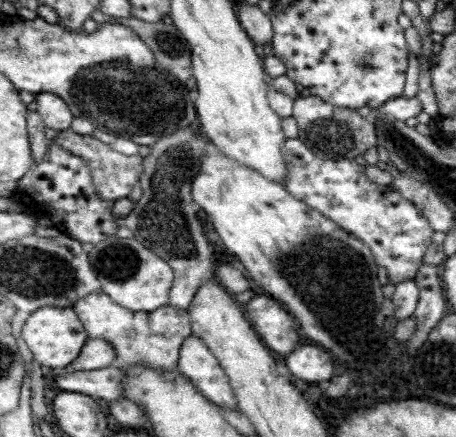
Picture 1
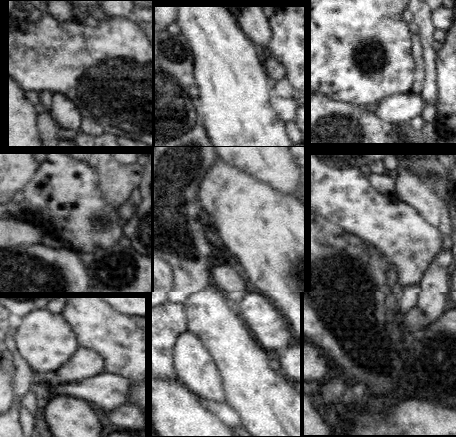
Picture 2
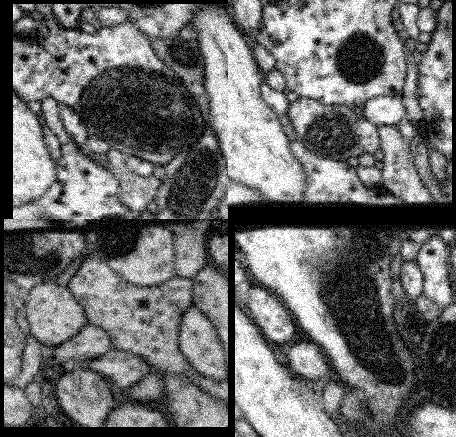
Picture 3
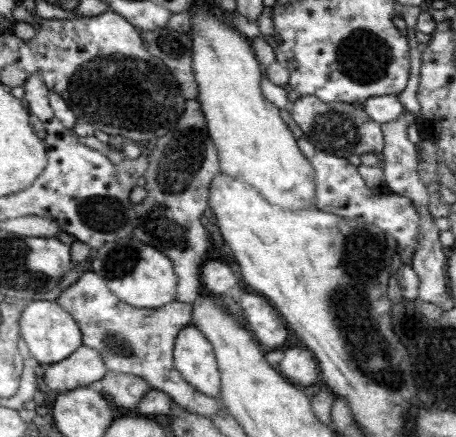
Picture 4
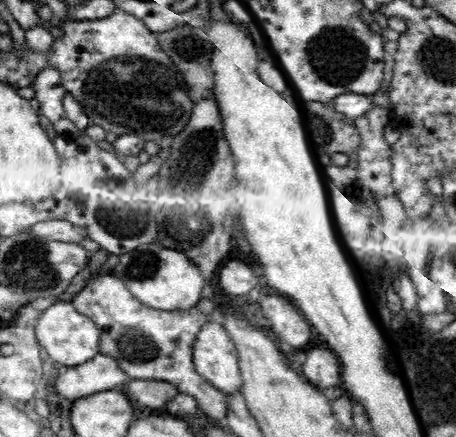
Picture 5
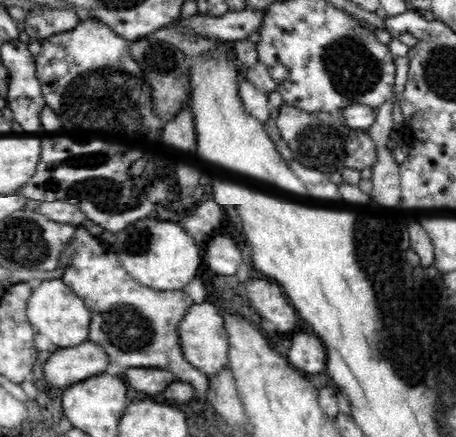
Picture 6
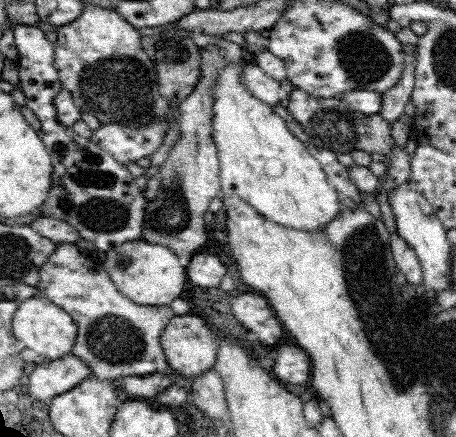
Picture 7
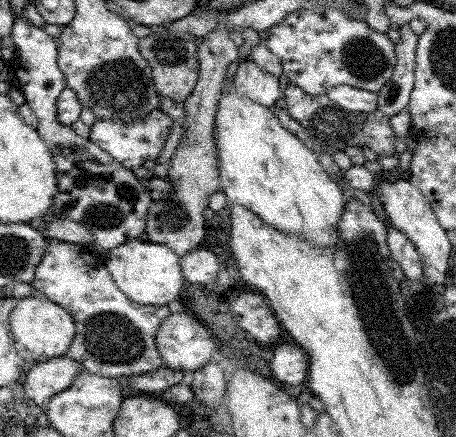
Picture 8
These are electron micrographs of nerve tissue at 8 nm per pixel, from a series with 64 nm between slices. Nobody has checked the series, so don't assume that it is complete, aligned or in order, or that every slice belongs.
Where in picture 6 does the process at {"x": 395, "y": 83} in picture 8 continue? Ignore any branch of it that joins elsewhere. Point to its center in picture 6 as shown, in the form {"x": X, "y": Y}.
{"x": 385, "y": 175}

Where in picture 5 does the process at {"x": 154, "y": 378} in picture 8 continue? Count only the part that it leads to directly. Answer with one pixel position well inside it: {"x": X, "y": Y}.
{"x": 152, "y": 394}

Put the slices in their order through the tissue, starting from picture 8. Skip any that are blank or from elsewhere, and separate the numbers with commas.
8, 7, 6, 5, 4, 3, 2, 1

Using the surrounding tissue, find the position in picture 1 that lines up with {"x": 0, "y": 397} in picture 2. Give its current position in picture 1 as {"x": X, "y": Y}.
{"x": 7, "y": 391}

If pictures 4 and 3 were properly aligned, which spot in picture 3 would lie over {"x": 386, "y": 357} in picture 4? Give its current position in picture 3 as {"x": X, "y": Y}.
{"x": 391, "y": 353}

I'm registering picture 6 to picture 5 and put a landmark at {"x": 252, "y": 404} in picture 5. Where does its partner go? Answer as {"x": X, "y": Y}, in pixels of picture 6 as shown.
{"x": 241, "y": 391}

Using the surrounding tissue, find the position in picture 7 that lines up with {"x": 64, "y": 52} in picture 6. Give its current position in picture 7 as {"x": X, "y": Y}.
{"x": 77, "y": 38}

